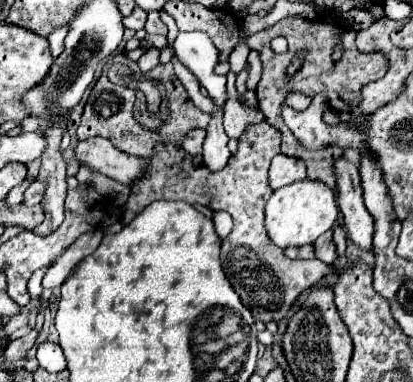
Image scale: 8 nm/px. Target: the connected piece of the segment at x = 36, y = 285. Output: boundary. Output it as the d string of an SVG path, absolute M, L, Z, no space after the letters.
M49 266L43 267L37 271L34 271L34 273L31 275L28 284L27 289L32 298L39 298L43 291L42 284L42 277L46 273Z

